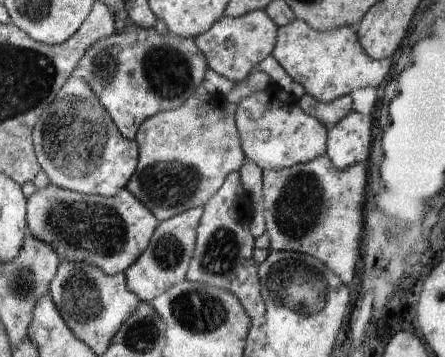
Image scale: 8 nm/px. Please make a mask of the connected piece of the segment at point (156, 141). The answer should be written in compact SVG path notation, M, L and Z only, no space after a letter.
M200 85L195 95L189 96L184 105L171 111L156 113L140 126L136 136L139 146L138 166L126 188L152 211L158 222L187 210L203 207L224 184L226 177L247 162L235 125L236 109L236 103L208 94Z

